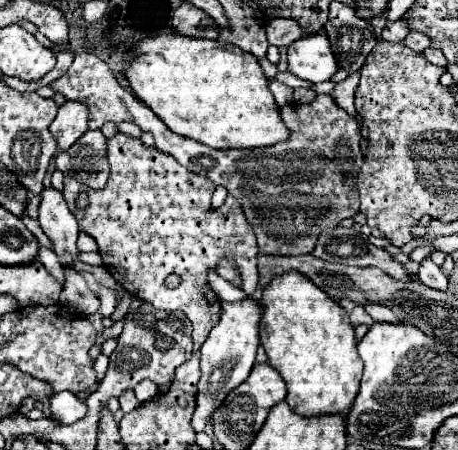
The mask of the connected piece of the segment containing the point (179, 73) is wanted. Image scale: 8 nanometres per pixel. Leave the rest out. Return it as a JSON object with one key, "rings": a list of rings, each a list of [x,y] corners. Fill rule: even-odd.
{"rings":[[[156,35],[136,45],[140,53],[124,73],[130,81],[134,95],[146,103],[170,131],[204,143],[214,149],[256,149],[270,147],[290,139],[290,129],[280,117],[280,107],[270,91],[270,81],[264,75],[254,55],[234,47],[230,43],[182,37],[182,35]]]}

